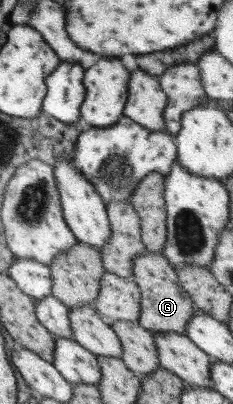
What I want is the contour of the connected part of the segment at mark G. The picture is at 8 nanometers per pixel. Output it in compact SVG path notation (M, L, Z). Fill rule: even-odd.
M144 251L131 260L131 280L140 292L139 318L137 322L149 333L173 332L184 335L187 318L195 312L193 301L177 283L175 268L172 267L162 253Z

